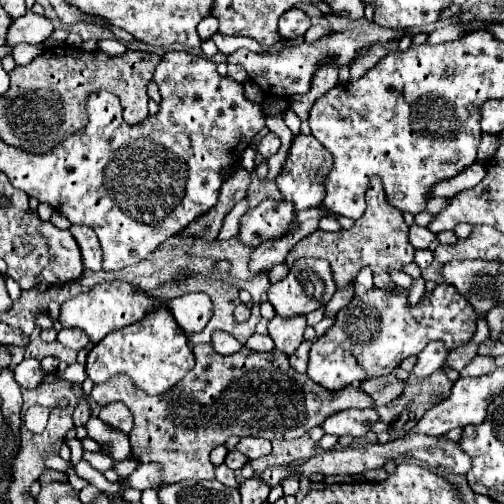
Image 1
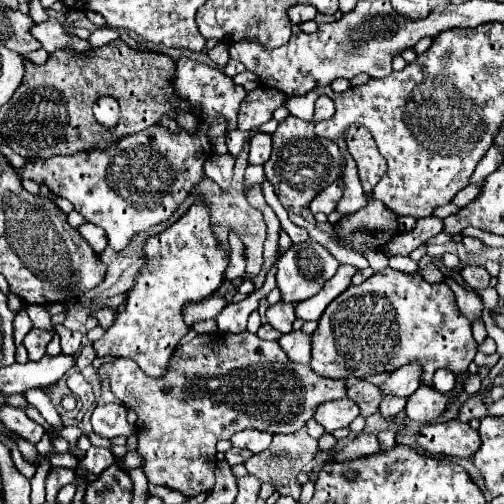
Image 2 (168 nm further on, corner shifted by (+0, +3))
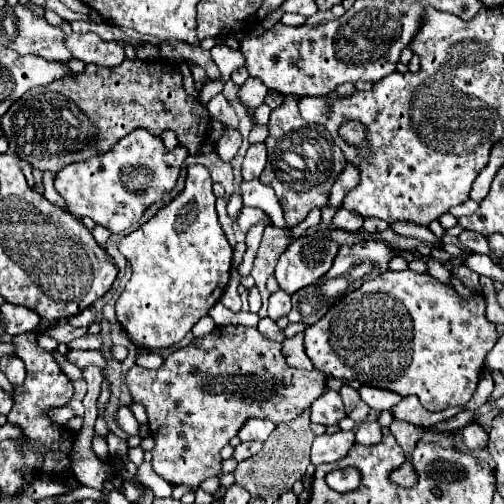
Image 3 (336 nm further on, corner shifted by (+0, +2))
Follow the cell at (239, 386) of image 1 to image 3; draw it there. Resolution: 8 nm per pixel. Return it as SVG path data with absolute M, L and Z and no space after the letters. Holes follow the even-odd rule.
M218 326L214 332L196 338L190 346L170 352L158 370L132 366L124 374L124 380L132 402L142 404L148 414L148 428L156 442L152 450L154 472L172 486L184 484L194 490L202 480L220 474L220 450L228 444L230 438L238 434L246 420L262 418L274 424L282 424L292 422L306 408L310 408L310 404L326 392L326 376L316 368L306 372L288 366L280 348L280 342L264 338L256 328Z

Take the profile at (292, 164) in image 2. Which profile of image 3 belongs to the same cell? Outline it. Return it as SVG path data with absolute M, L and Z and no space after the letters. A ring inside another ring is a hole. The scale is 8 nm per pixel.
M284 98L284 102L272 110L268 128L270 134L264 142L268 148L268 166L260 174L260 180L274 188L278 202L282 204L286 224L292 228L300 224L312 208L324 208L328 204L330 188L340 170L346 168L346 158L334 142L328 142L326 132L308 128L300 118L298 98Z

